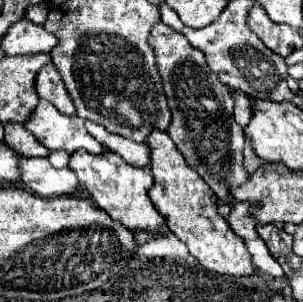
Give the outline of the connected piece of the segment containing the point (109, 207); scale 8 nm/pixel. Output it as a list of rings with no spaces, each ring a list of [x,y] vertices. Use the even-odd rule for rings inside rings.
[[[78,150],[70,156],[70,168],[78,176],[78,180],[86,186],[92,200],[102,210],[106,210],[112,216],[112,220],[128,226],[134,232],[140,232],[140,230],[162,232],[160,224],[164,224],[166,218],[160,212],[156,212],[154,204],[148,198],[146,190],[152,186],[152,174],[148,170],[138,170],[136,166],[122,162],[122,158],[118,158],[118,154],[110,150],[104,150],[98,156],[86,150]]]

